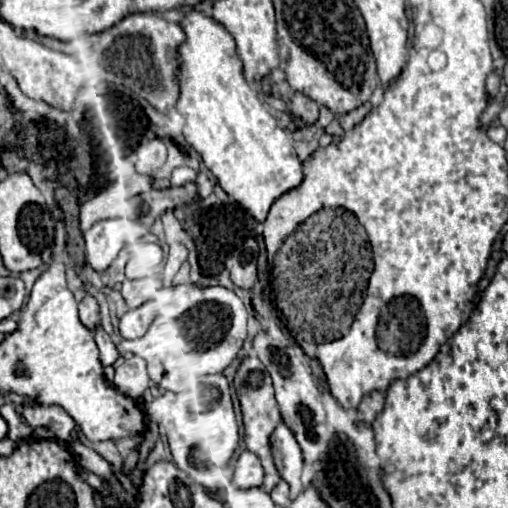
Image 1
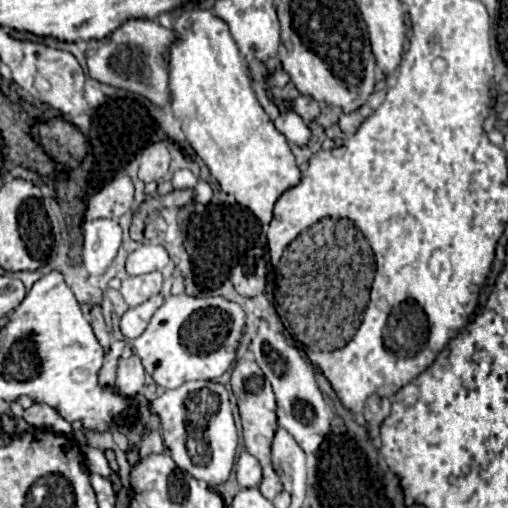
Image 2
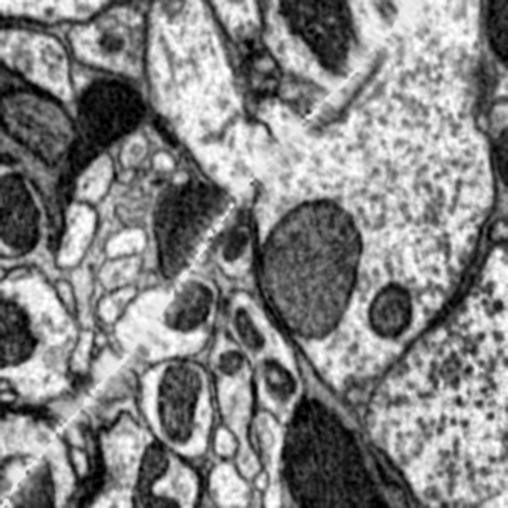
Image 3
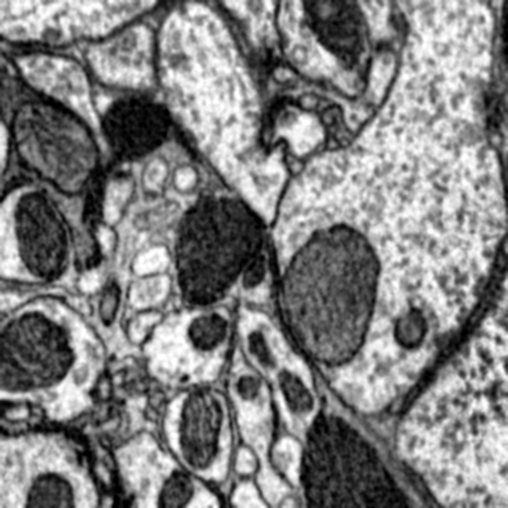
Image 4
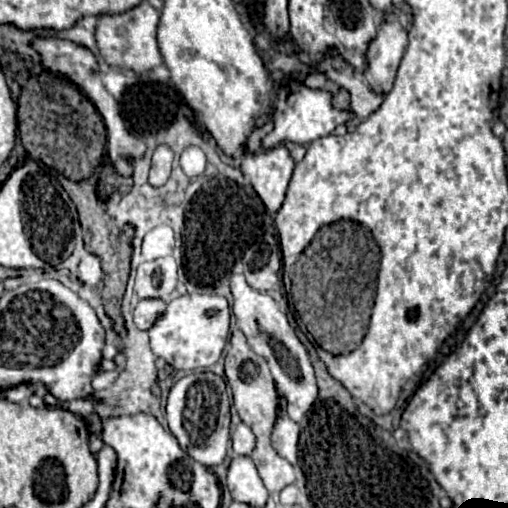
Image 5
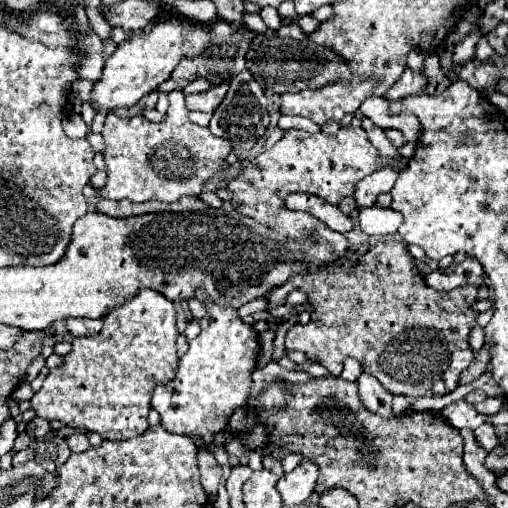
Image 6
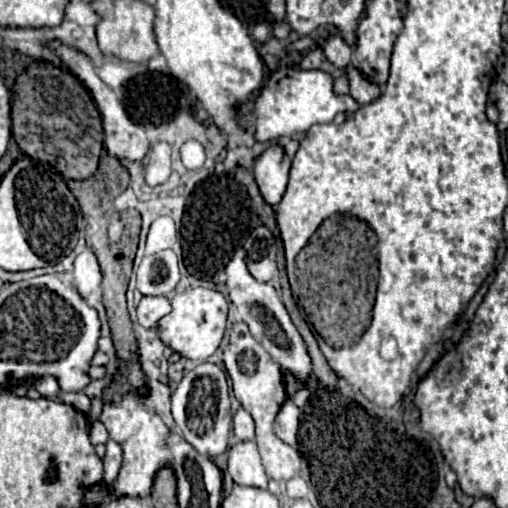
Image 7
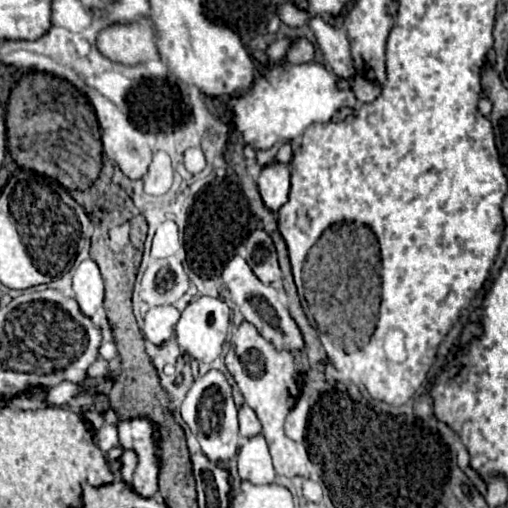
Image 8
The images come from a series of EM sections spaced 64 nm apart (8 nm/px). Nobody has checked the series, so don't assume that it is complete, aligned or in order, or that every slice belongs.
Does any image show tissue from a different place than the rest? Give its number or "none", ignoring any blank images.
6

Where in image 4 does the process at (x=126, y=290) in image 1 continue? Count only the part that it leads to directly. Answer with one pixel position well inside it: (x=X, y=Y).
(x=149, y=294)

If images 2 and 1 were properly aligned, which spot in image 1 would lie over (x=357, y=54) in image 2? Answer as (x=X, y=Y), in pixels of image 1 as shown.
(x=356, y=50)

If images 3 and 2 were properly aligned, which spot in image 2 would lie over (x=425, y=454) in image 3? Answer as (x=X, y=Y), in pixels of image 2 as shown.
(x=448, y=472)

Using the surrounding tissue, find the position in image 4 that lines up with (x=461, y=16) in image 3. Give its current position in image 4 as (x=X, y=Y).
(x=471, y=33)

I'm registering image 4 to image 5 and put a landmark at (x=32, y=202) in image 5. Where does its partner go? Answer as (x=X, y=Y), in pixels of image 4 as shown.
(x=27, y=224)

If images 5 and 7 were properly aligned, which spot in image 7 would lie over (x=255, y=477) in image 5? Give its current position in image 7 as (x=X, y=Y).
(x=259, y=466)

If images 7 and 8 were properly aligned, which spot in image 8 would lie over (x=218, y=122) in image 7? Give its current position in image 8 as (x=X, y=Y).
(x=215, y=125)

